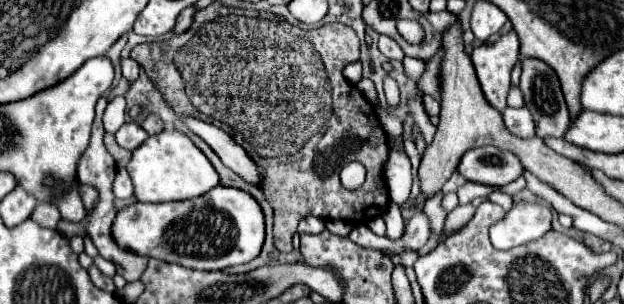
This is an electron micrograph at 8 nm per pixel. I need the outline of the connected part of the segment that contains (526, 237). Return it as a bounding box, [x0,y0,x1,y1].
[490,203,552,249]

